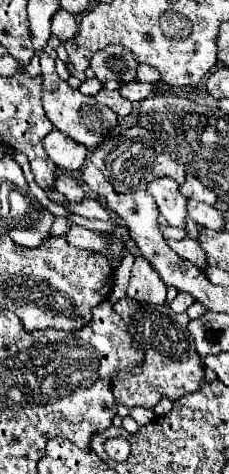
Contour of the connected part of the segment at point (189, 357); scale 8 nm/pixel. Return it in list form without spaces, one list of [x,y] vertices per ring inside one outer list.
[[[130,297],[114,303],[114,311],[122,317],[130,333],[134,335],[134,343],[138,343],[144,351],[144,359],[134,371],[118,371],[112,379],[112,393],[118,403],[126,407],[146,407],[152,409],[162,397],[170,401],[180,399],[182,395],[198,391],[204,383],[204,367],[194,347],[194,337],[188,331],[190,317],[186,313],[174,315],[168,305],[148,305],[138,303]]]

